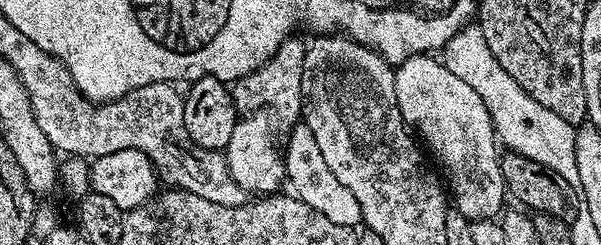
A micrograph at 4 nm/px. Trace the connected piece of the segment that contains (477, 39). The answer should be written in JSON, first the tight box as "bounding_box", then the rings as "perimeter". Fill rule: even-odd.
{"bounding_box":[446,25,579,188],"perimeter":[[[469,25],[450,37],[446,48],[446,62],[450,73],[462,77],[470,89],[480,92],[482,101],[490,113],[492,123],[496,127],[496,138],[505,143],[508,151],[518,153],[522,157],[530,157],[530,161],[538,161],[538,165],[546,165],[554,169],[570,185],[579,188],[578,161],[576,160],[576,127],[570,121],[562,121],[558,113],[540,105],[502,65],[498,65],[498,57],[490,53],[490,45],[486,45],[486,37],[482,37],[482,29],[478,25]]]}

